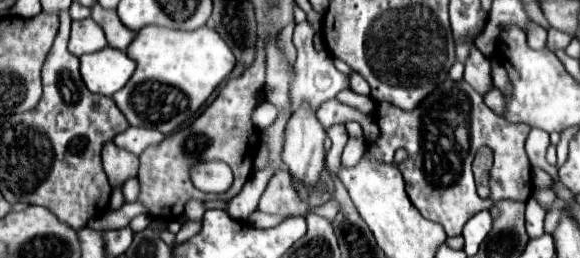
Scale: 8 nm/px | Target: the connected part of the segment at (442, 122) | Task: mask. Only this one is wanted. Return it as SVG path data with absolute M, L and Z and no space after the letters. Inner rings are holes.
M445 79L413 111L403 111L387 101L377 103L375 119L381 135L365 153L373 153L377 159L393 163L397 149L407 151L407 159L397 165L403 173L407 195L425 219L443 225L447 237L461 235L463 225L475 213L491 209L499 199L527 201L533 191L531 163L523 149L529 127L509 125L503 117L495 115L465 79ZM481 145L489 145L495 153L495 163L489 173L491 195L487 199L477 195L471 173L471 161Z

